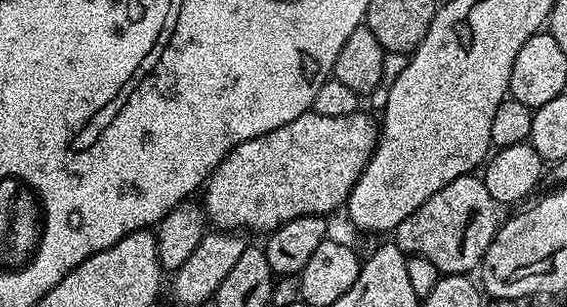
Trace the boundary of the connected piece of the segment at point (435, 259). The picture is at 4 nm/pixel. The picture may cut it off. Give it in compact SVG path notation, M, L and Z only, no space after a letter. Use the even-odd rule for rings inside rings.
M470 172L451 180L451 184L439 188L435 196L419 204L419 208L397 226L395 244L407 256L431 260L442 275L469 276L480 267L487 248L497 235L497 210L498 203L494 202L491 192L487 192L484 181Z

